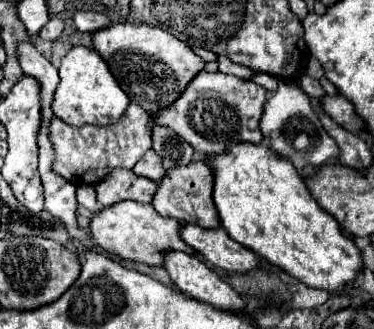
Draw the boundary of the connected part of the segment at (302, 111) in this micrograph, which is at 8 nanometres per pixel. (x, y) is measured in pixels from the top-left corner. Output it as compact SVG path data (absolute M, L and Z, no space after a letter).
M280 81L280 89L266 101L264 113L260 117L260 129L264 139L268 141L268 149L274 151L278 157L288 159L298 171L308 165L320 167L340 153L336 141L324 131L320 119L308 105L308 95L290 81Z

